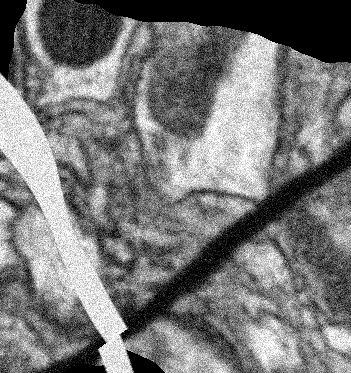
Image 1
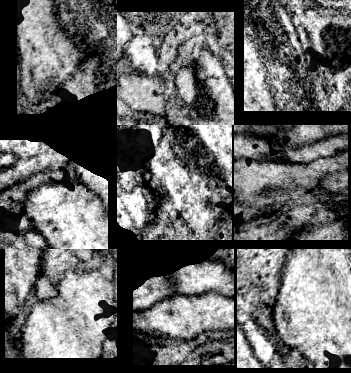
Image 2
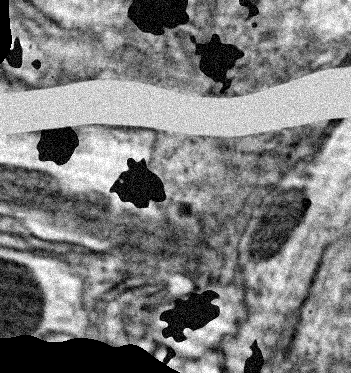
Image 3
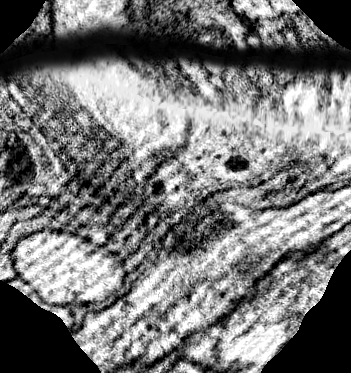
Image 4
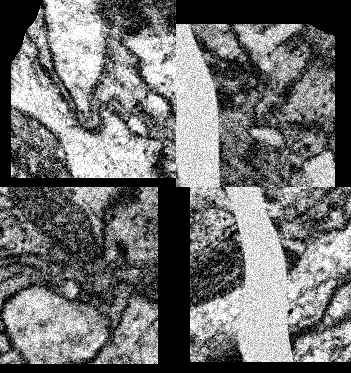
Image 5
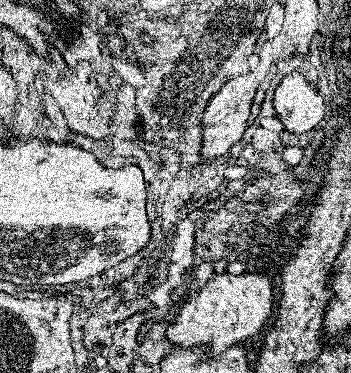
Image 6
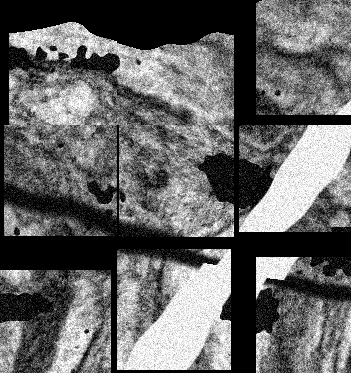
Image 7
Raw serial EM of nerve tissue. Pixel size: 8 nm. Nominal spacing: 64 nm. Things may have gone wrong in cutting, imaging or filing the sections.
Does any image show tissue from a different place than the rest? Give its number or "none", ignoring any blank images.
none

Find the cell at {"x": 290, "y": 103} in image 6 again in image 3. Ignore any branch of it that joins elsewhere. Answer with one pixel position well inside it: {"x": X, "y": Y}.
{"x": 330, "y": 8}

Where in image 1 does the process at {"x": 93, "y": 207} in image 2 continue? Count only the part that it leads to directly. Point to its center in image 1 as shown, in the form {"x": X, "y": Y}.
{"x": 56, "y": 272}

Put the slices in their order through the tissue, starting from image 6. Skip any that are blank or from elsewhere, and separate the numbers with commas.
6, 1, 7, 3, 5, 4, 2

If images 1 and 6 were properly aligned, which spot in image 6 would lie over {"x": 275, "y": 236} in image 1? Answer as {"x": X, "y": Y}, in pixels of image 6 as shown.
{"x": 205, "y": 102}

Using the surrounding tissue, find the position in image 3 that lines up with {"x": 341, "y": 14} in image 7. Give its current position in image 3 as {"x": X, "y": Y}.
{"x": 350, "y": 310}

